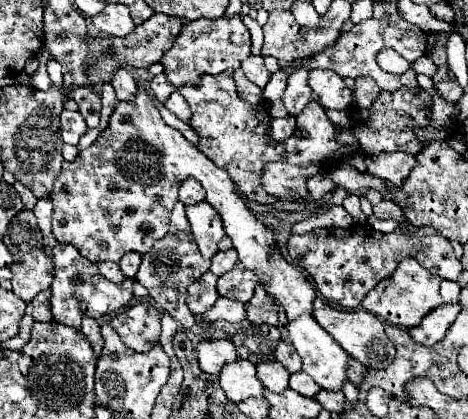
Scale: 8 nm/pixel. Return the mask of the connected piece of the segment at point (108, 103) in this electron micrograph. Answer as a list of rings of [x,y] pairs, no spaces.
[[[103,85],[99,95],[101,95],[101,123],[99,123],[99,131],[103,131],[107,127],[107,123],[109,123],[109,117],[113,113],[115,105],[119,103],[119,99],[115,97],[111,85]]]

